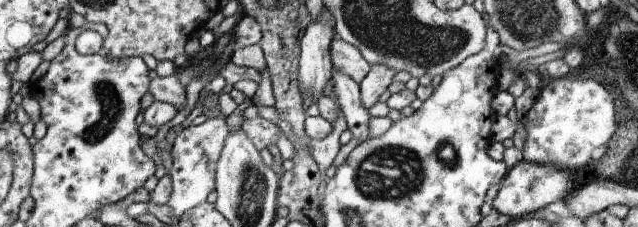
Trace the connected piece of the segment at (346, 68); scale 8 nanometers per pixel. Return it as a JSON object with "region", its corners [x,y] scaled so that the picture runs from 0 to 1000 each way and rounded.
{"region":[[[524,159],[517,216],[524,286],[522,330],[525,317],[534,317],[564,370],[580,308],[580,278],[566,242],[566,229],[530,159]]]}

